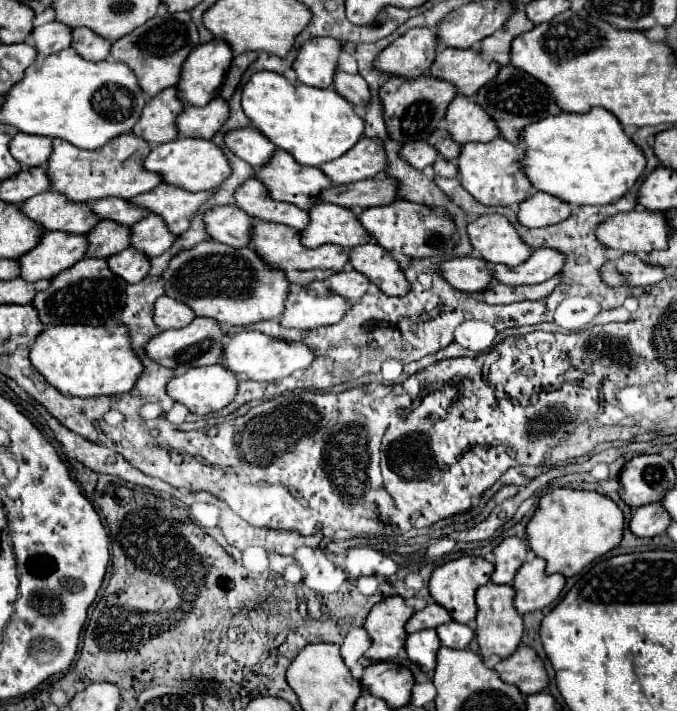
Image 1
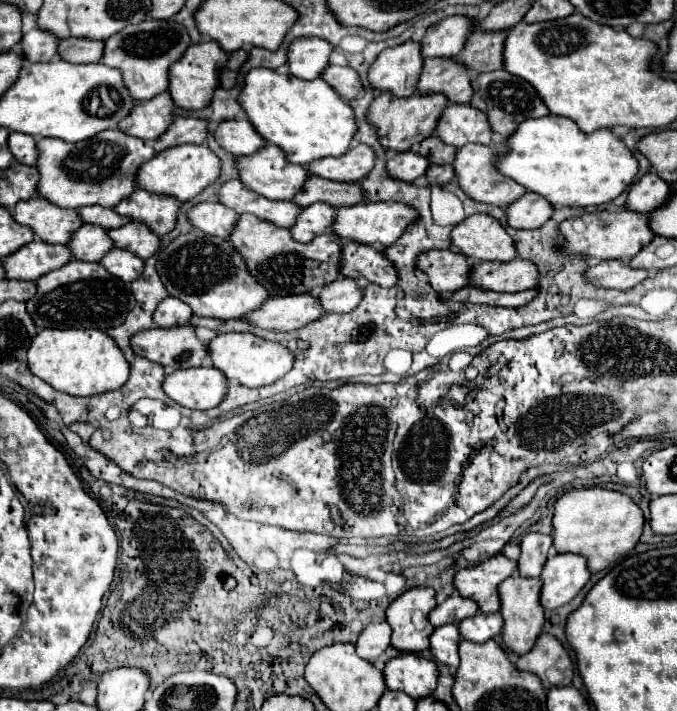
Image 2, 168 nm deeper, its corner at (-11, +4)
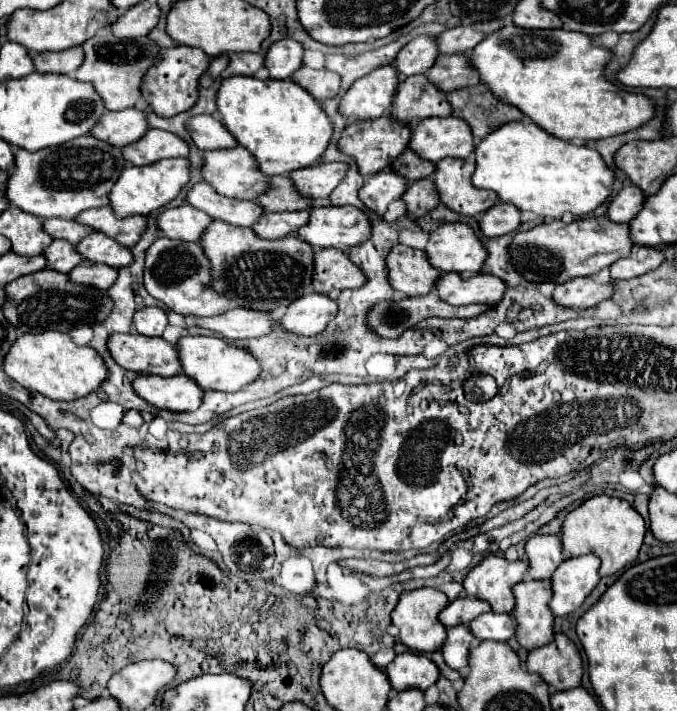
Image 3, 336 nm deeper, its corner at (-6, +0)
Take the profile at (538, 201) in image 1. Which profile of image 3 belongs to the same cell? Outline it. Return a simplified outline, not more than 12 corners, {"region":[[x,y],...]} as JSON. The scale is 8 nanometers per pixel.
{"region":[[497,202],[479,218],[489,238],[515,232],[521,212]]}

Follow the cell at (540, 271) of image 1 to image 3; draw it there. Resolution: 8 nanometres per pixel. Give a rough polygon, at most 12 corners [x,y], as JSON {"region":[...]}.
{"region":[[441,274],[439,300],[451,306],[497,304],[505,292],[497,276]]}

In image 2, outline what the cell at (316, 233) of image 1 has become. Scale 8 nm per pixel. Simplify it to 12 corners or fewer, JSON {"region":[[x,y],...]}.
{"region":[[324,202],[304,208],[290,228],[294,240],[308,244],[332,232],[336,208]]}

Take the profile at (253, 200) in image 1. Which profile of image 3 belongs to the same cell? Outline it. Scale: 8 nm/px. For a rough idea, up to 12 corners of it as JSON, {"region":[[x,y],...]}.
{"region":[[207,182],[187,192],[187,204],[231,226],[251,226],[257,202],[217,194]]}

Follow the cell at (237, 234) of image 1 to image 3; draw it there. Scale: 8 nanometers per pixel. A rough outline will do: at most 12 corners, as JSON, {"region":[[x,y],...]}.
{"region":[[189,204],[163,210],[165,238],[197,242],[211,218]]}

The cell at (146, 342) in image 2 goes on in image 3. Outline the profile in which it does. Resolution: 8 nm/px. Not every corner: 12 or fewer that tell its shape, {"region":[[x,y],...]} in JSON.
{"region":[[111,334],[111,358],[125,370],[175,376],[175,344]]}

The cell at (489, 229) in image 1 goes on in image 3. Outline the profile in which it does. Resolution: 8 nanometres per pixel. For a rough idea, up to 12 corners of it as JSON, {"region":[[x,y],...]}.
{"region":[[467,224],[429,232],[427,260],[441,274],[477,274],[487,258]]}

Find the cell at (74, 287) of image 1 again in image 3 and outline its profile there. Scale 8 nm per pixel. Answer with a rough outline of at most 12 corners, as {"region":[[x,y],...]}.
{"region":[[47,268],[5,286],[19,332],[103,322],[107,292]]}

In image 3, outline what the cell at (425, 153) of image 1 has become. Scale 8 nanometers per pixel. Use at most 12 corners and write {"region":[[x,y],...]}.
{"region":[[383,170],[369,176],[359,200],[377,216],[401,198],[407,182]]}

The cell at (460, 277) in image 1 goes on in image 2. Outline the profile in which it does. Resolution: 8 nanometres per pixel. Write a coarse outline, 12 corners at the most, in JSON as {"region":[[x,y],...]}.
{"region":[[430,250],[418,268],[430,286],[452,294],[468,284],[464,254]]}

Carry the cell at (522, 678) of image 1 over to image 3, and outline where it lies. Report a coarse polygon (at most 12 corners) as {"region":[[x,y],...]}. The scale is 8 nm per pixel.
{"region":[[565,634],[529,652],[553,690],[581,686],[583,660]]}

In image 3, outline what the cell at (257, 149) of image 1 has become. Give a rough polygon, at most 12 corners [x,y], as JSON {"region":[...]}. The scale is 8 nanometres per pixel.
{"region":[[213,116],[185,122],[199,150],[237,146],[227,128]]}

